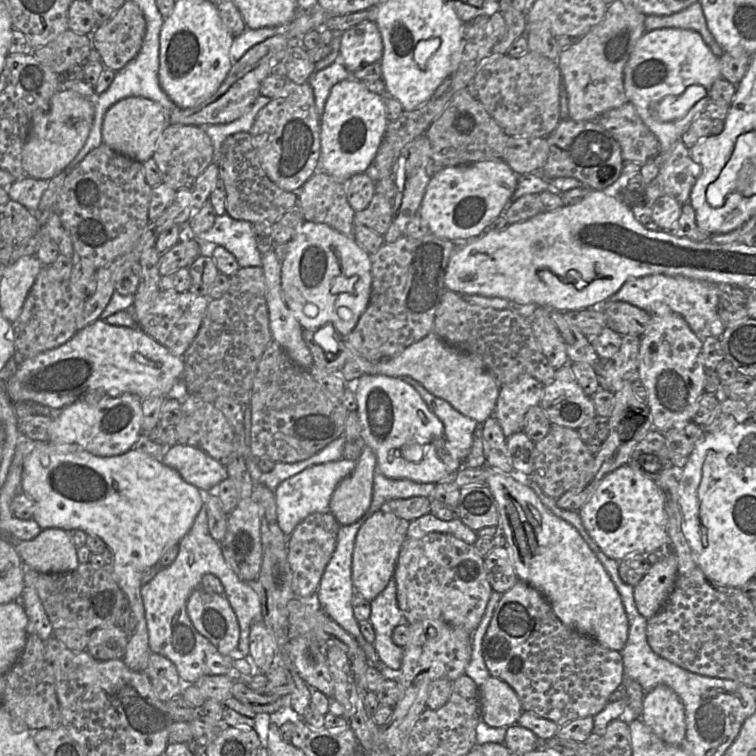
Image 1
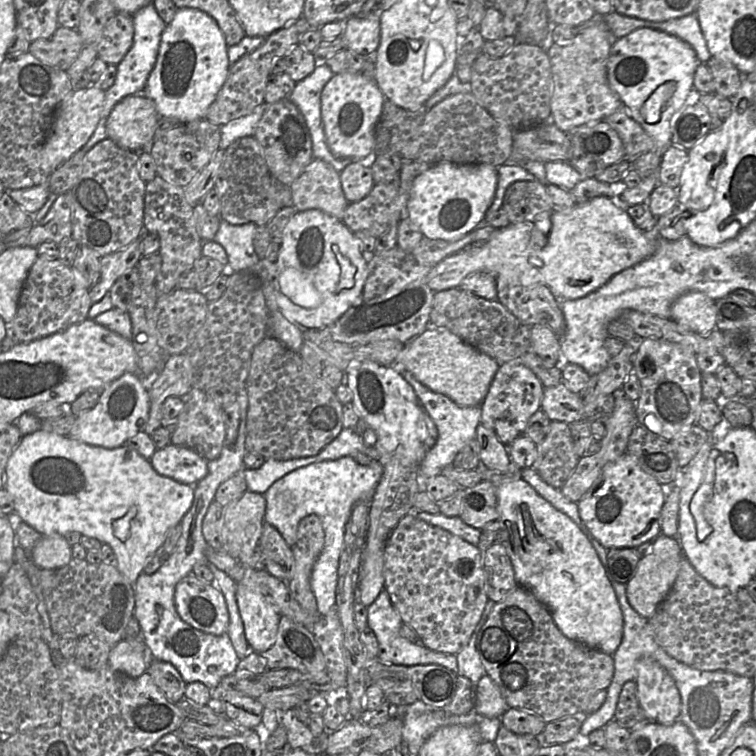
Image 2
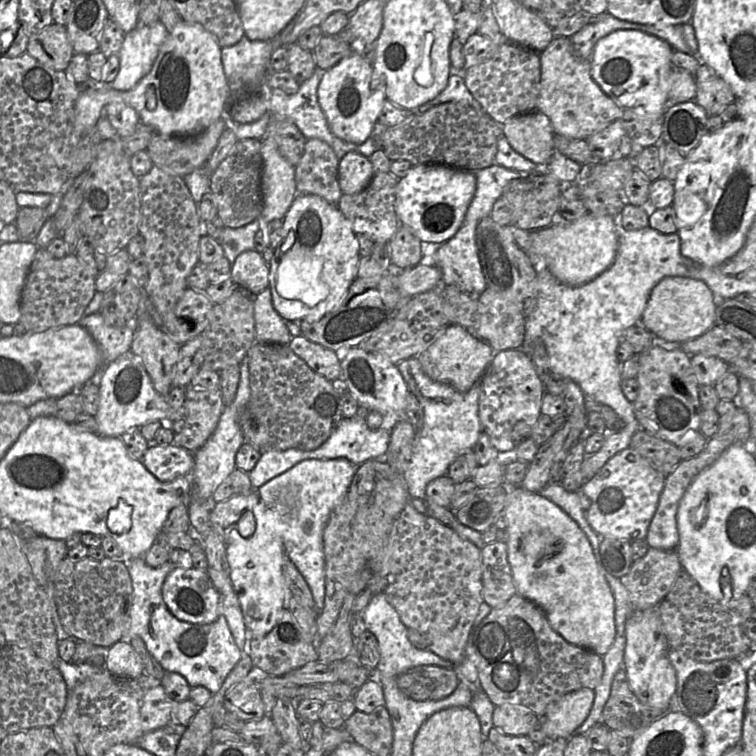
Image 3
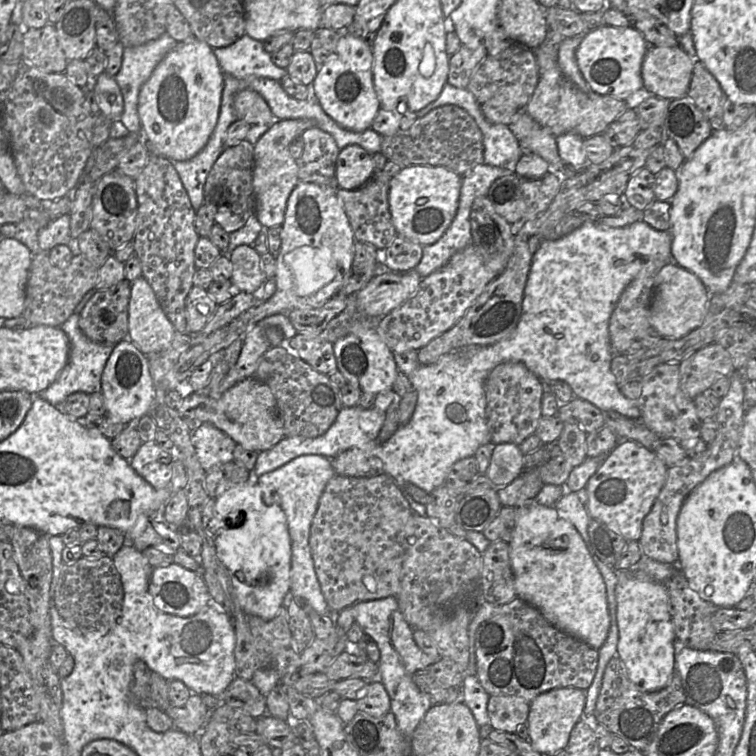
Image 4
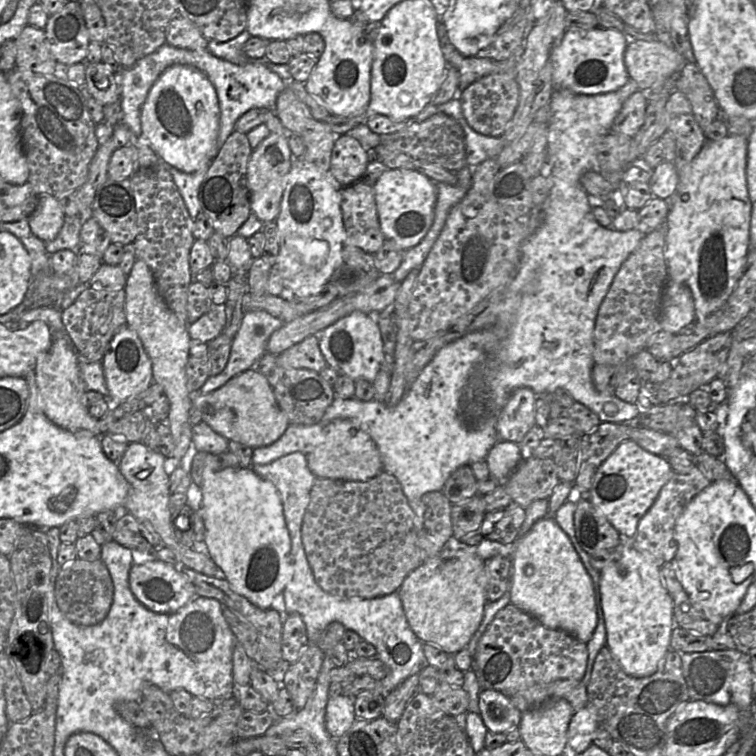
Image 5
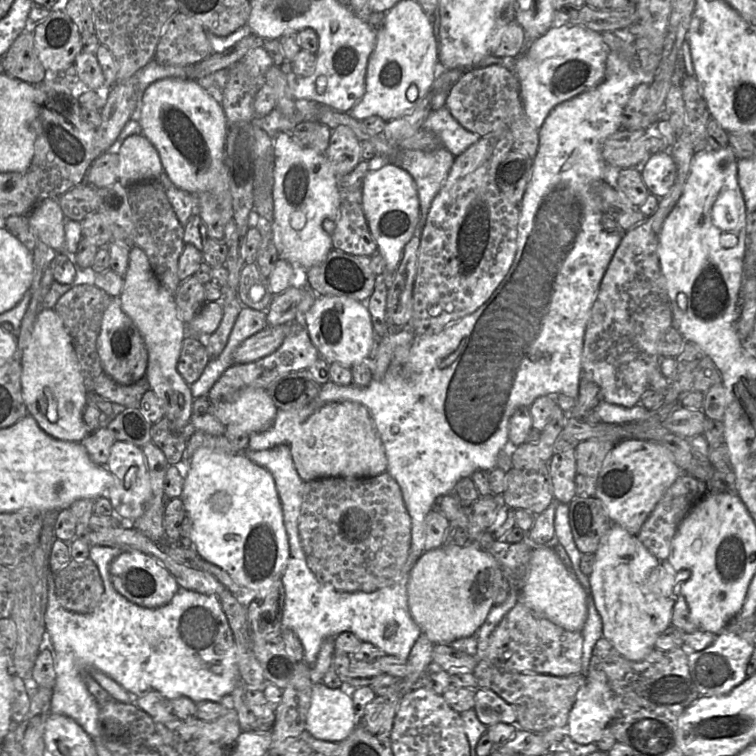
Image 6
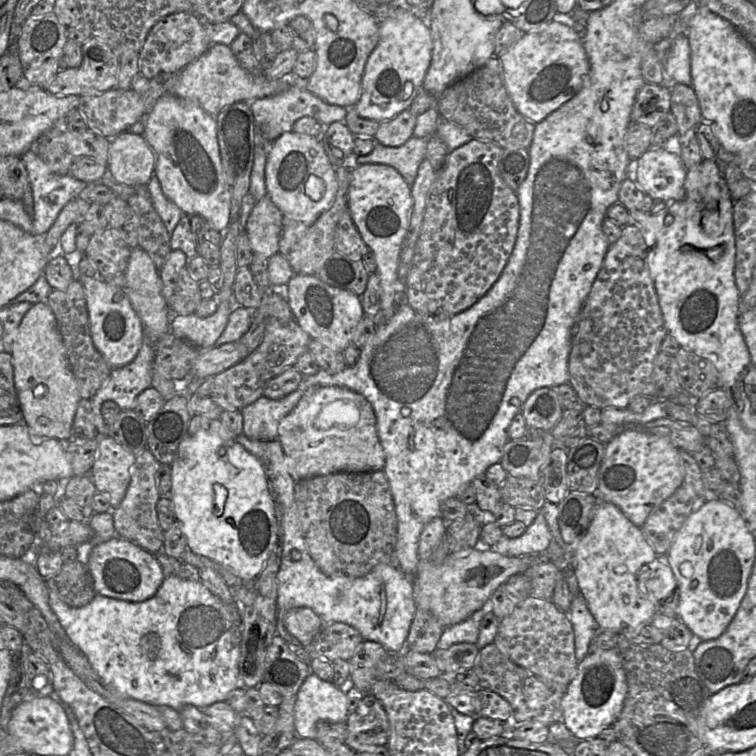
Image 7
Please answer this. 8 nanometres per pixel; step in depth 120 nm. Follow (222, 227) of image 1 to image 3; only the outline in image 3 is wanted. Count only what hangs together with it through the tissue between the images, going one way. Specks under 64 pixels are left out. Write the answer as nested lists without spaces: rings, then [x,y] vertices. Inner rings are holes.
[[[259,219],[239,228],[225,226],[222,237],[217,241],[221,244],[224,256],[230,261],[231,265],[239,254],[254,249],[255,235],[259,229]]]

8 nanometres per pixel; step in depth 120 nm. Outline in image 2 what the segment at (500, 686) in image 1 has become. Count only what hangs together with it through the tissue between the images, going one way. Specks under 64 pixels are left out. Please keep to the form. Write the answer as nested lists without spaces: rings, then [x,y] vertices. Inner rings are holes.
[[[488,675],[483,676],[475,685],[474,693],[474,710],[481,717],[500,719],[509,709],[499,687]]]

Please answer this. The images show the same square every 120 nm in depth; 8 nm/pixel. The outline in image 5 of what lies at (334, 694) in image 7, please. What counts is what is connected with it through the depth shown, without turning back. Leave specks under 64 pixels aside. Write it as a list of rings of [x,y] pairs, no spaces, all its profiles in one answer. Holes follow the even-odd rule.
[[[338,695],[329,697],[326,705],[325,727],[336,740],[342,737],[356,720],[354,709],[355,697]]]

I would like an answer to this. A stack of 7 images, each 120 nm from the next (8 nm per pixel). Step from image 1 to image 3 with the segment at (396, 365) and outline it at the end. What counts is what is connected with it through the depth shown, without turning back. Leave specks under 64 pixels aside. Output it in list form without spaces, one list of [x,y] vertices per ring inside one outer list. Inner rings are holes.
[[[449,324],[425,351],[414,357],[419,358],[424,372],[431,379],[467,392],[480,381],[495,352],[498,351],[494,351],[486,341],[471,335],[463,326]]]

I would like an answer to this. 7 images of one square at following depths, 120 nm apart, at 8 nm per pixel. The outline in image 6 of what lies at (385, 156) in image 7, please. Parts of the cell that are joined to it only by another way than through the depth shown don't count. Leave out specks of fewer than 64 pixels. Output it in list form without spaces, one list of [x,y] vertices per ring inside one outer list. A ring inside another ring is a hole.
[[[445,147],[433,151],[398,149],[394,163],[411,174],[417,187],[420,202],[417,233],[422,233],[431,203],[446,181],[454,160],[455,156]]]

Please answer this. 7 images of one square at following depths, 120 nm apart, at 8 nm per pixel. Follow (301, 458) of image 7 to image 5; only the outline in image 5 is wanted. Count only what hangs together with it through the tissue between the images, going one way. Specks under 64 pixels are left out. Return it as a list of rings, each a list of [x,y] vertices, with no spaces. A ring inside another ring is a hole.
[[[334,419],[321,432],[321,443],[306,455],[307,464],[316,478],[367,481],[383,471],[381,454],[366,431],[349,419]]]

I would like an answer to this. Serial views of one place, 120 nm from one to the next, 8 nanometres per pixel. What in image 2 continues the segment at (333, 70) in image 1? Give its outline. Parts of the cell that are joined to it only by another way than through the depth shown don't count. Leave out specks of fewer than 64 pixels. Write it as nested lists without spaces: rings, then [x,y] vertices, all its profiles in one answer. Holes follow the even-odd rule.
[[[319,62],[310,75],[296,83],[294,90],[289,95],[289,100],[298,107],[306,121],[312,138],[314,158],[329,163],[340,173],[356,159],[334,156],[326,141],[321,116],[321,94],[324,86],[333,75],[334,73],[328,65]]]

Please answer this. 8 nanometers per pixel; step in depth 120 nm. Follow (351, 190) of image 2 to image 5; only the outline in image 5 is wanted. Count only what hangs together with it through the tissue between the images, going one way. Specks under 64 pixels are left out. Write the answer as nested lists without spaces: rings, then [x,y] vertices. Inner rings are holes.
[[[342,134],[333,146],[330,173],[342,186],[348,186],[361,179],[369,164],[367,151],[354,137]]]

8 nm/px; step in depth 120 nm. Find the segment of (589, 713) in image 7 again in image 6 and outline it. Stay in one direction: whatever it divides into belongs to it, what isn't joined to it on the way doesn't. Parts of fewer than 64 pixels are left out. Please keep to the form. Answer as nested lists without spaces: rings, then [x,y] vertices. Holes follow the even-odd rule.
[[[587,680],[569,713],[567,734],[579,744],[594,743],[613,715],[613,697],[607,683]]]

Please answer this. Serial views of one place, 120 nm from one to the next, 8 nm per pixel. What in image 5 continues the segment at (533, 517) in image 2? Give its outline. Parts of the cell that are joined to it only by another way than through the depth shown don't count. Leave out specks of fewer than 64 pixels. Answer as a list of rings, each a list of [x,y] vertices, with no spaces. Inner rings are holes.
[[[553,516],[537,521],[513,556],[510,601],[550,629],[563,630],[587,643],[597,627],[593,581],[579,555]]]

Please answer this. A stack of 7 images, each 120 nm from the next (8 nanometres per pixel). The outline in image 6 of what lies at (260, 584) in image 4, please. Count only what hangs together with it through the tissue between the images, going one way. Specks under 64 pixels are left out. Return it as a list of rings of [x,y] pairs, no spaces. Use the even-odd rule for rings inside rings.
[[[200,447],[191,457],[180,498],[193,522],[192,542],[196,553],[225,570],[253,598],[265,597],[274,582],[281,579],[290,555],[281,500],[270,472],[249,460],[243,453],[226,454]]]

